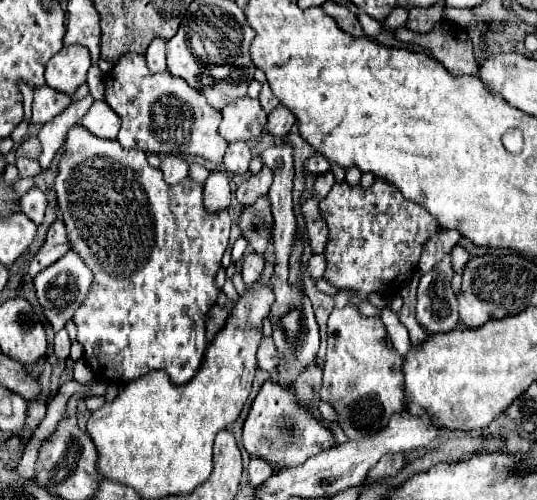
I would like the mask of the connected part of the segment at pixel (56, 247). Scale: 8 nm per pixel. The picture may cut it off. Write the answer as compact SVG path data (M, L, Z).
M57 219L49 227L49 233L47 233L47 239L45 239L43 247L33 257L31 267L29 267L29 275L35 277L39 271L53 265L57 259L61 259L69 249L71 247L69 247L69 239L67 239L67 233L65 233L65 225L63 225L63 221Z

